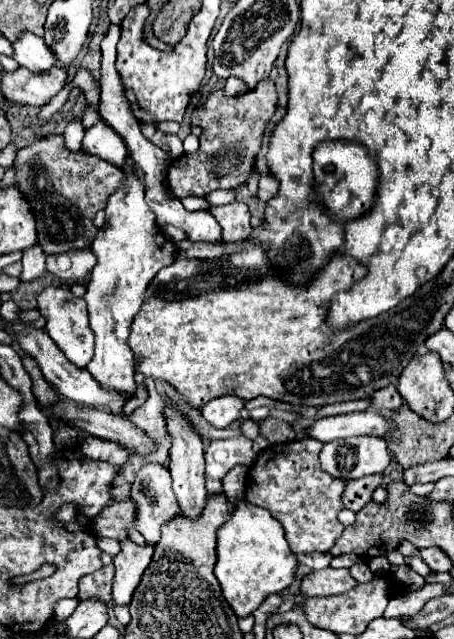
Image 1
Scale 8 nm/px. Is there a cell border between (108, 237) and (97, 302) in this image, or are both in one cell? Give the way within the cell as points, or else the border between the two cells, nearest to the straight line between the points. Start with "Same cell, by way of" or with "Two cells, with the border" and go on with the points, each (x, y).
Same cell, by way of (111, 269)

